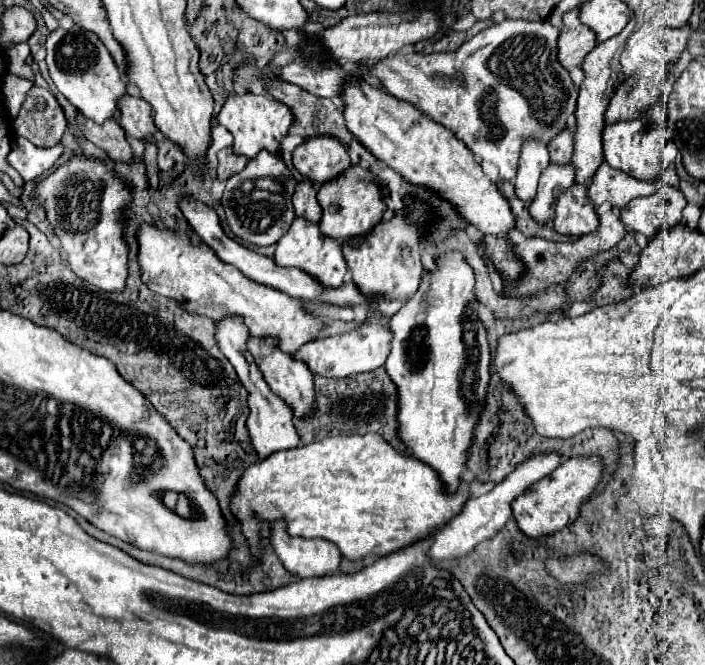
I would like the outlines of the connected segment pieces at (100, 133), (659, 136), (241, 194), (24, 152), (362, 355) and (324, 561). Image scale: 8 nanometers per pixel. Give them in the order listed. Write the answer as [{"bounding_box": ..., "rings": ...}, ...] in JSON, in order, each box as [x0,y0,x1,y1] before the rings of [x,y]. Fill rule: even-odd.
[{"bounding_box":[76,112,132,162],"rings":[[[78,112],[76,124],[82,130],[82,134],[92,144],[102,148],[112,160],[122,160],[122,162],[132,160],[132,148],[116,118],[108,118],[104,124],[96,124],[94,120],[90,120],[82,112]]]},{"bounding_box":[602,102,679,180],"rings":[[[659,102],[652,108],[648,108],[644,116],[630,122],[616,122],[612,126],[606,126],[602,134],[604,160],[612,168],[628,172],[636,180],[656,180],[660,176],[660,167],[667,167],[667,164],[673,162],[679,153],[678,144],[674,142],[672,132],[668,130],[667,103],[664,106]]]},{"bounding_box":[222,150,296,246],"rings":[[[262,150],[256,158],[248,160],[246,168],[228,178],[222,206],[226,210],[226,222],[230,230],[256,246],[270,246],[284,236],[296,218],[292,208],[292,194],[294,194],[296,180],[290,174],[288,166],[284,164],[280,154]]]},{"bounding_box":[8,136,62,182],"rings":[[[16,136],[12,142],[12,150],[8,154],[8,162],[20,172],[20,176],[26,182],[30,182],[30,180],[38,178],[40,174],[44,174],[50,166],[54,166],[54,162],[60,158],[60,154],[62,154],[62,146],[44,150],[44,148],[36,148],[26,138]],[[52,150],[56,150],[56,158],[54,158]]]},{"bounding_box":[294,310,392,378],"rings":[[[370,310],[366,314],[366,320],[360,326],[356,326],[354,330],[350,330],[346,334],[330,336],[330,338],[312,340],[312,342],[304,344],[294,356],[298,360],[304,360],[314,374],[328,376],[328,378],[344,378],[350,374],[370,372],[370,370],[384,366],[388,352],[390,352],[390,340],[392,340],[392,330],[388,326],[388,316],[384,316],[378,310],[376,312]]]},{"bounding_box":[268,518,342,578],"rings":[[[284,518],[270,522],[268,538],[288,572],[298,578],[314,578],[338,572],[342,554],[328,540],[290,536]]]}]

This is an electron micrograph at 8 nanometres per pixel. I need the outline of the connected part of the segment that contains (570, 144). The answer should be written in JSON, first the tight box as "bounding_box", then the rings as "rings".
{"bounding_box":[548,128,574,164],"rings":[[[566,128],[558,136],[554,136],[548,144],[548,152],[550,152],[550,162],[560,162],[560,164],[570,162],[574,152],[574,130]]]}

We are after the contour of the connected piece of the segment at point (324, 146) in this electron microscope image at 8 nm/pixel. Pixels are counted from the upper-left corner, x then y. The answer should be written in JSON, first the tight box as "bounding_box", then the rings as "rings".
{"bounding_box":[292,136,350,184],"rings":[[[314,136],[310,140],[304,140],[294,150],[292,160],[294,168],[314,184],[324,184],[350,166],[346,146],[340,144],[336,136]]]}

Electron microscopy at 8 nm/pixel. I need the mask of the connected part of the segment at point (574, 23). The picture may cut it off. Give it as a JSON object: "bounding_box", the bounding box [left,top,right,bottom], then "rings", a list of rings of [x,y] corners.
{"bounding_box":[558,8,596,68],"rings":[[[578,8],[564,14],[564,26],[558,36],[558,60],[564,68],[582,66],[582,60],[594,50],[596,36],[578,20]]]}

